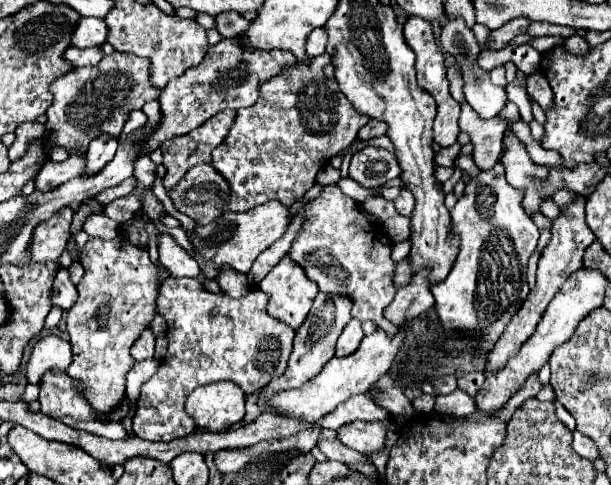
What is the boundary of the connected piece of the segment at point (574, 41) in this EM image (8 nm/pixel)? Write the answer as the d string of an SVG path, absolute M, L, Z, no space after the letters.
M574 35L574 37L568 37L566 41L564 41L564 47L570 51L570 53L574 53L574 55L586 55L588 53L588 43L582 39L582 37L578 37L578 35Z

